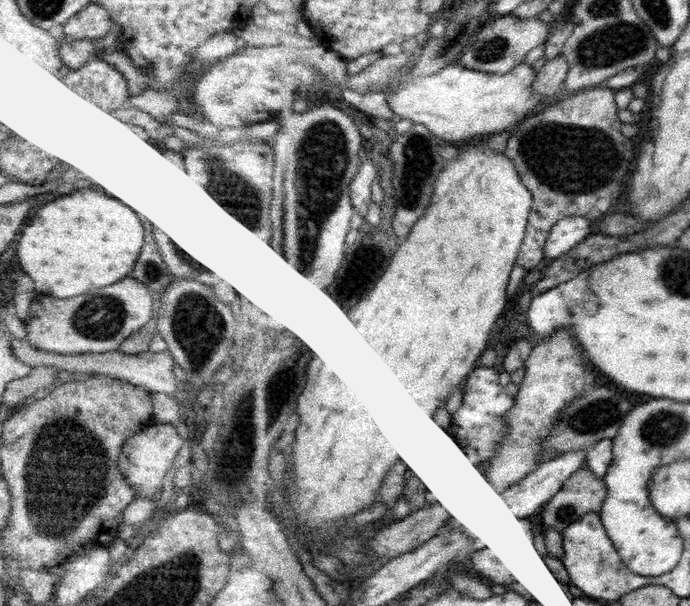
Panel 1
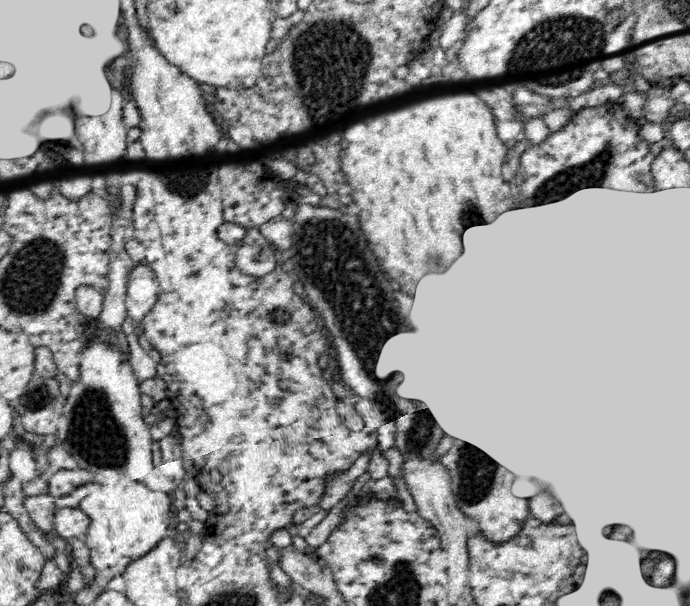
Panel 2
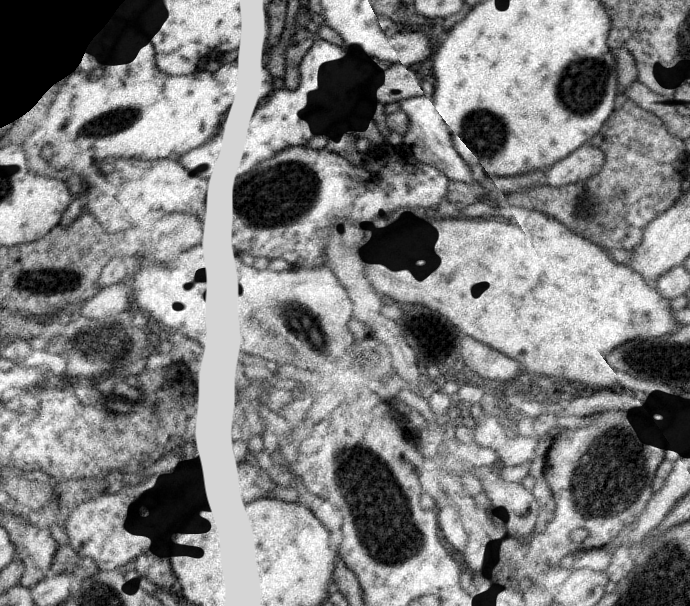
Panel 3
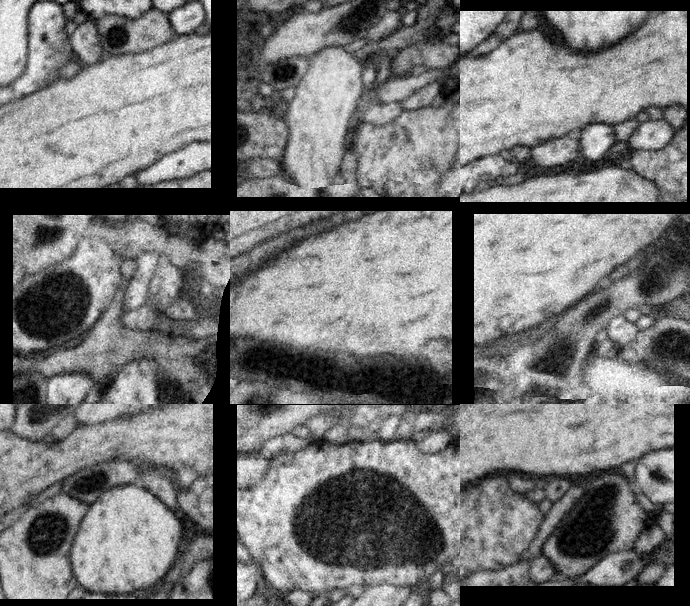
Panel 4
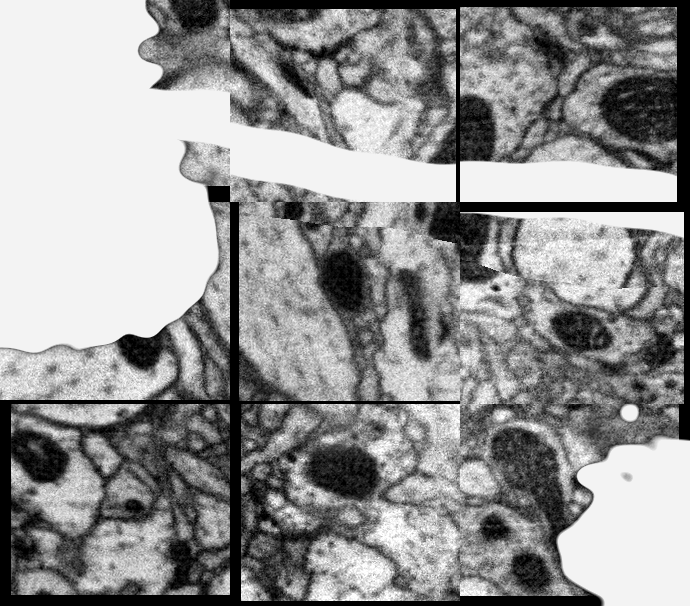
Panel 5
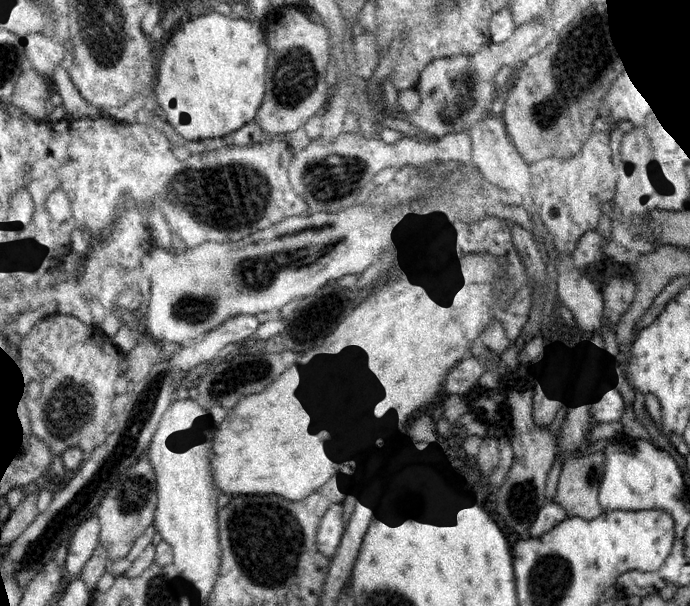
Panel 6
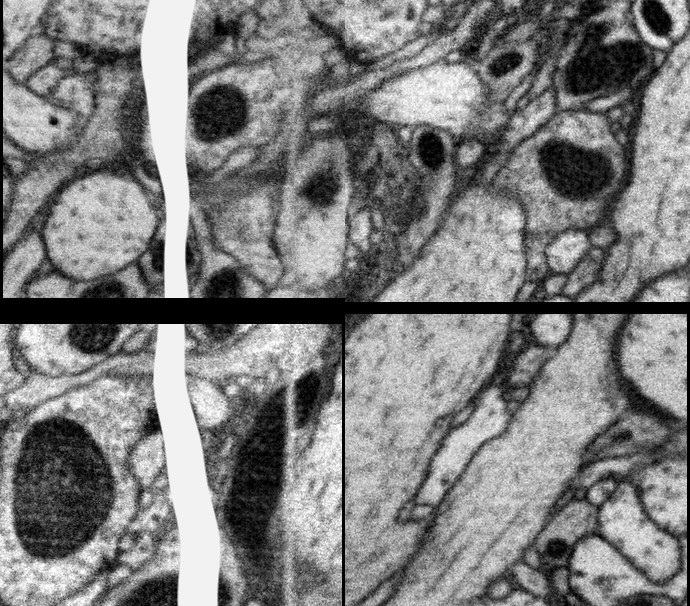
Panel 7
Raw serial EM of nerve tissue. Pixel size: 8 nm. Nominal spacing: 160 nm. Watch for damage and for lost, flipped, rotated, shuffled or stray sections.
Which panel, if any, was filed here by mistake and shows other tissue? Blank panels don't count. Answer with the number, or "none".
2

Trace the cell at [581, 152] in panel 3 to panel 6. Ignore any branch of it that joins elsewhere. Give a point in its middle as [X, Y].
[328, 538]

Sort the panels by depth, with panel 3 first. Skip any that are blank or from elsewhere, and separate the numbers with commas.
3, 5, 6, 1, 7, 4

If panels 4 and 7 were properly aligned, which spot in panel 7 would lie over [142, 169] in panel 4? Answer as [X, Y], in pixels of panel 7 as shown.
[427, 507]

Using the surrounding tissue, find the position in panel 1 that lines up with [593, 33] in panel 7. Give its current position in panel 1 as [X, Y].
[587, 18]

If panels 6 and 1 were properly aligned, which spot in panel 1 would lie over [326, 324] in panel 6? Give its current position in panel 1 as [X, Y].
[377, 262]

